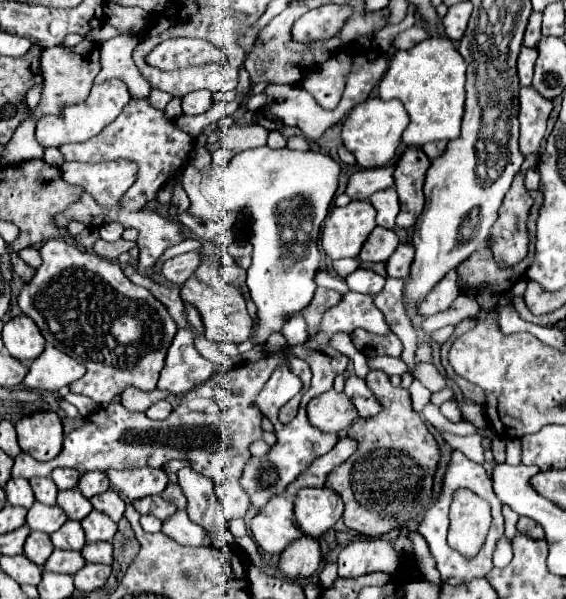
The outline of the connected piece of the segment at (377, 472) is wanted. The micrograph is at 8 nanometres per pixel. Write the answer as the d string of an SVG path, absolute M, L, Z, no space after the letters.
M371 371L367 385L383 403L383 411L373 419L359 419L349 429L349 437L359 441L359 449L327 475L325 487L341 495L345 503L343 521L349 529L367 537L381 537L399 527L401 521L415 521L423 511L423 503L431 501L439 445L425 421L411 409L407 389L393 387L383 371Z

